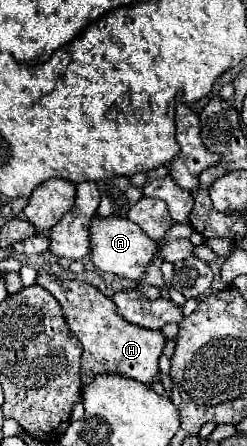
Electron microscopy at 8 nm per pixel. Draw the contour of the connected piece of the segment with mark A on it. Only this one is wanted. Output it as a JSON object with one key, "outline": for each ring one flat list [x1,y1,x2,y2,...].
{"outline":[[94,215,88,231,90,231,90,255,96,269,118,275,118,277,126,277,132,281,142,279,148,263,152,261,156,253,156,241,152,241,150,237,144,237,144,231,140,231,136,223,124,217]]}

